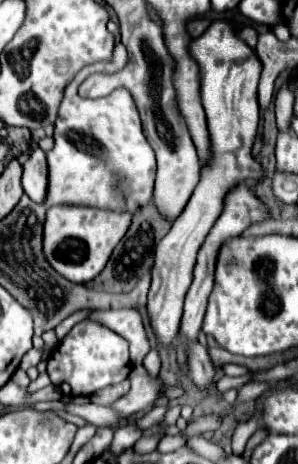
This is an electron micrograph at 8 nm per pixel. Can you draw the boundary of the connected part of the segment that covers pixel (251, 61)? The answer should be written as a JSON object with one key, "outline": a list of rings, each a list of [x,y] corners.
{"outline":[[[214,21],[198,39],[192,39],[188,51],[200,67],[200,95],[210,133],[210,159],[202,165],[200,183],[196,185],[186,209],[178,215],[168,235],[156,247],[152,289],[148,293],[146,311],[150,327],[164,349],[170,349],[174,339],[178,337],[182,305],[192,285],[196,255],[202,247],[202,239],[206,239],[206,235],[222,215],[226,195],[238,183],[260,177],[260,165],[250,155],[260,121],[256,87],[262,65],[256,53],[236,37],[236,31],[226,21]]]}

